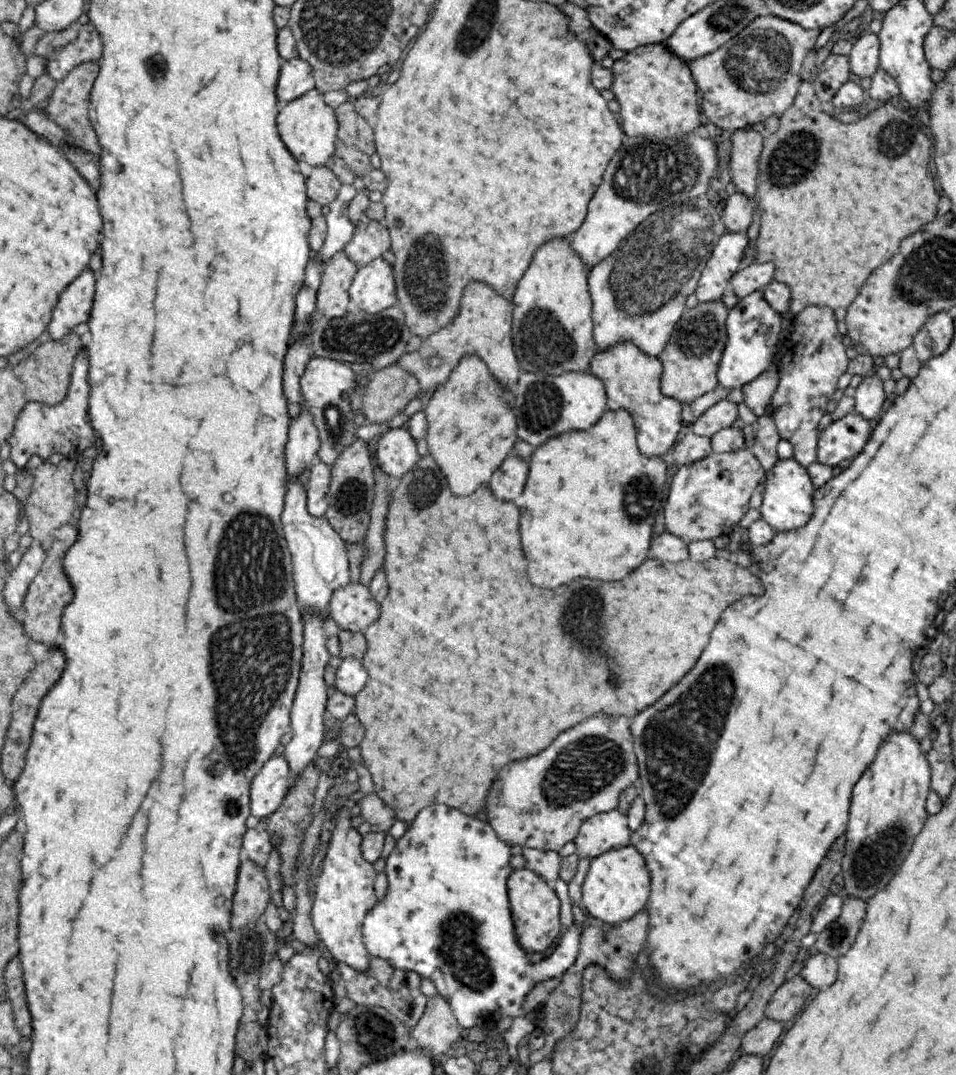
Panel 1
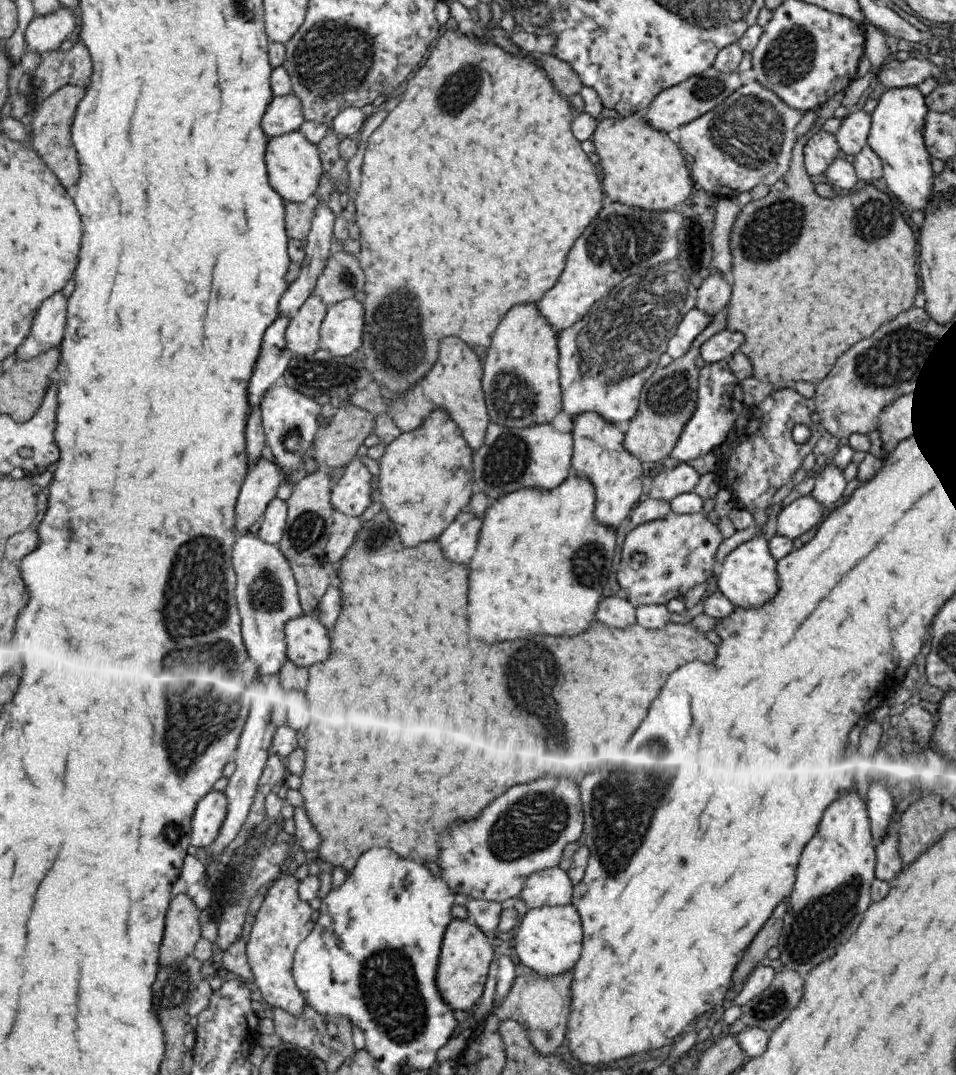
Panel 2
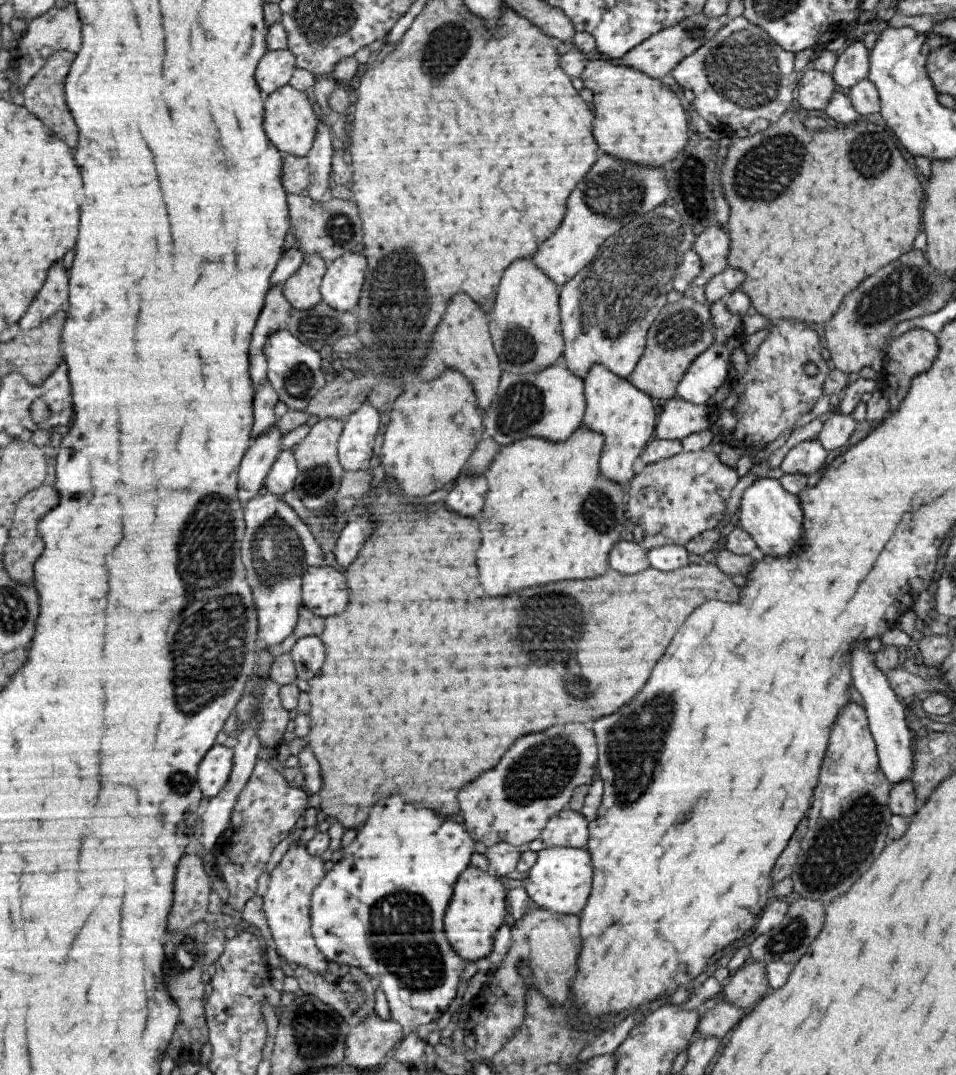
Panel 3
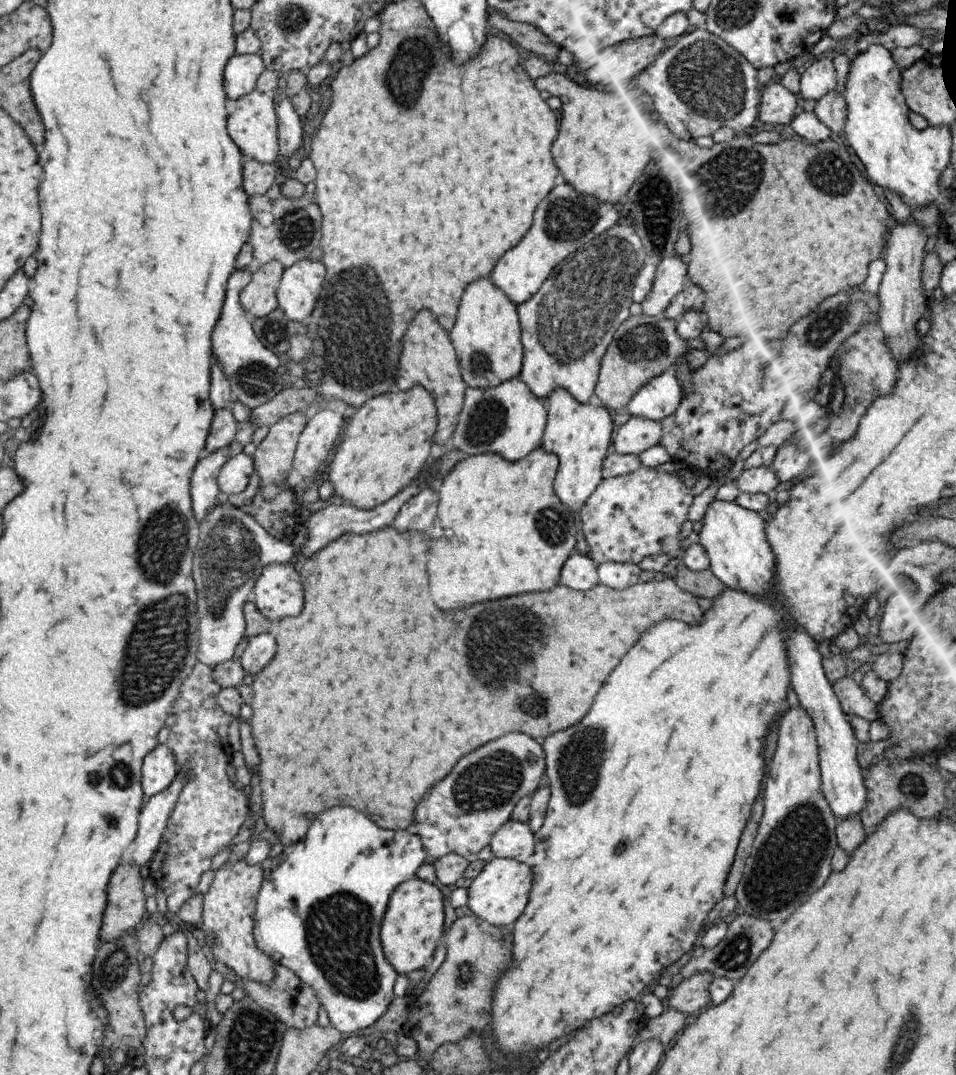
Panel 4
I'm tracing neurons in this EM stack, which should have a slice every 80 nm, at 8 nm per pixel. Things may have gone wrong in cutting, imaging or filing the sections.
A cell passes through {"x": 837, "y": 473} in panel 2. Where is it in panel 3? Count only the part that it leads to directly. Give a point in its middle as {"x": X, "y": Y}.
{"x": 835, "y": 431}

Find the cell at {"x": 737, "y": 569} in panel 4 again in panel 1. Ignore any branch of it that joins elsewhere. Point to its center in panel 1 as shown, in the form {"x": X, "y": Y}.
{"x": 787, "y": 492}

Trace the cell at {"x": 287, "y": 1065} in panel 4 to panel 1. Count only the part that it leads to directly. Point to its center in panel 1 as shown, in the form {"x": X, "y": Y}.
{"x": 440, "y": 1031}

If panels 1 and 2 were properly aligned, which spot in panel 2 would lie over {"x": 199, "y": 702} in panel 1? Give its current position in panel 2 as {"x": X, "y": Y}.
{"x": 150, "y": 726}

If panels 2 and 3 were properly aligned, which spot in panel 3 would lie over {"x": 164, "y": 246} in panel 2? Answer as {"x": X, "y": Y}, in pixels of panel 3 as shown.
{"x": 166, "y": 202}

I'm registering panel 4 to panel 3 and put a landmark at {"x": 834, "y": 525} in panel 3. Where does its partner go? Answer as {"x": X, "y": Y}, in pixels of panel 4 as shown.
{"x": 788, "y": 546}

